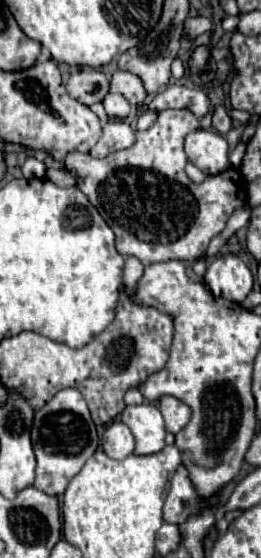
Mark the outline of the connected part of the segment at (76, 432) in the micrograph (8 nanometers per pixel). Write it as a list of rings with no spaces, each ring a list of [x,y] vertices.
[[[76,389],[58,391],[42,409],[34,415],[32,447],[36,453],[36,481],[34,487],[46,495],[62,495],[68,481],[82,469],[86,459],[98,447],[96,425],[90,419],[86,401]]]

